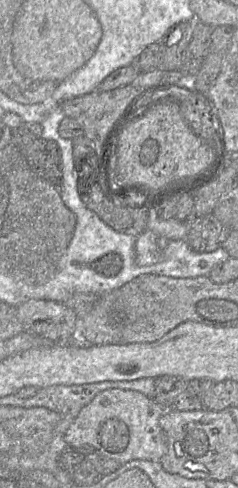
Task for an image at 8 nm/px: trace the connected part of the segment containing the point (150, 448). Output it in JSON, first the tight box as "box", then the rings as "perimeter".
{"box":[64,389,168,463],"perimeter":[[[107,389],[97,394],[94,399],[81,409],[68,427],[64,440],[67,447],[82,452],[113,458],[120,463],[143,459],[159,462],[168,451],[167,437],[160,425],[160,418],[165,408],[153,398],[134,390]]]}

